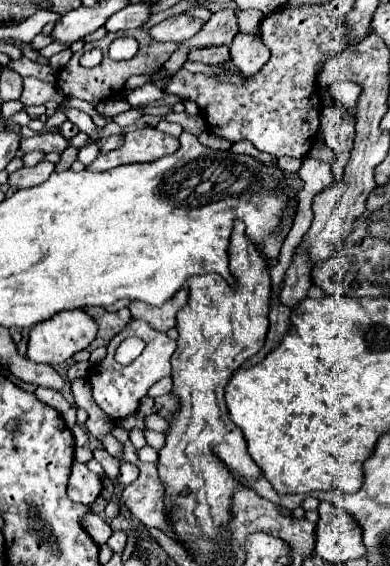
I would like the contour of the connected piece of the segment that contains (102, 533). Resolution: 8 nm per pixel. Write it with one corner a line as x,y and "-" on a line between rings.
89,512
89,516
85,516
85,520
83,520
83,526
99,546
103,546
109,540
109,536
113,534
113,530
109,528
109,522
105,518
99,518
97,512

